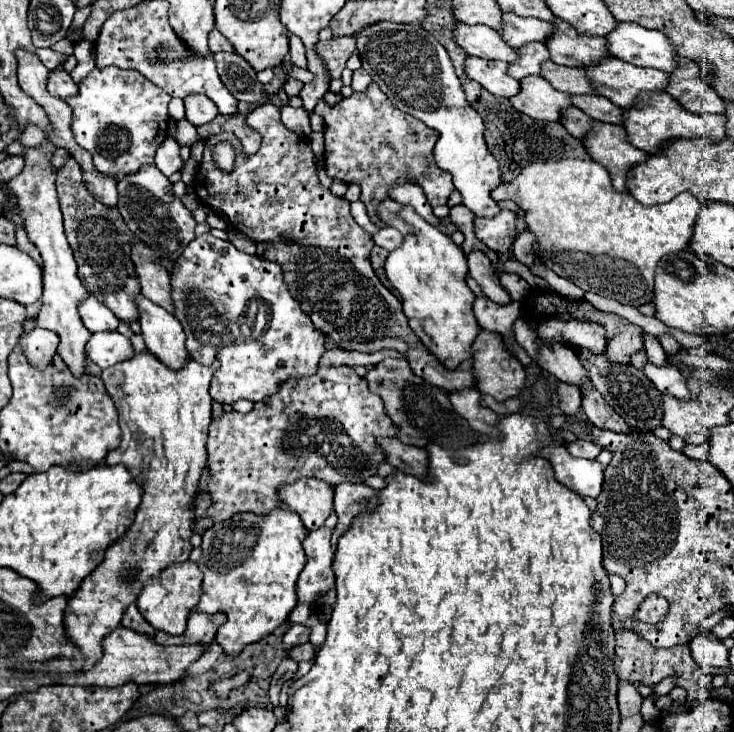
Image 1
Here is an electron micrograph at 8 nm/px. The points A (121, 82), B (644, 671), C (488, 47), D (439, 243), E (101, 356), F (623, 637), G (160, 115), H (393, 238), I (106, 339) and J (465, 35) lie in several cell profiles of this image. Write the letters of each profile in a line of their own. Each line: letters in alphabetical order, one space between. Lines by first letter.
A G
B F
C J
D
E I
H

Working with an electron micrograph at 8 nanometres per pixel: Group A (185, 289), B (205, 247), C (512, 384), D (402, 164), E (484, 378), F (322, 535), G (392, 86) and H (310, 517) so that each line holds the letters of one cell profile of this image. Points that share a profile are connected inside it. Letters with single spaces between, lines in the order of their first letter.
A B
C E
D
F
G
H

